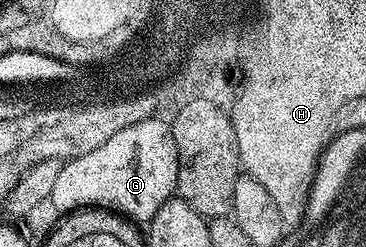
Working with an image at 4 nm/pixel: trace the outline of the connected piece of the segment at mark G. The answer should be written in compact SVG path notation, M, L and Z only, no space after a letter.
M142 122L140 128L118 130L96 150L69 159L54 179L51 200L60 214L75 208L111 208L133 222L147 222L169 199L166 186L173 178L174 149L168 131L155 122Z

